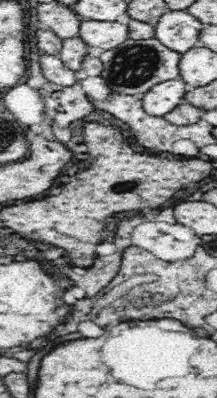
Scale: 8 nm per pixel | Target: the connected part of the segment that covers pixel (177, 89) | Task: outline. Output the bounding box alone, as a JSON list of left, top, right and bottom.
[142,78,189,117]

